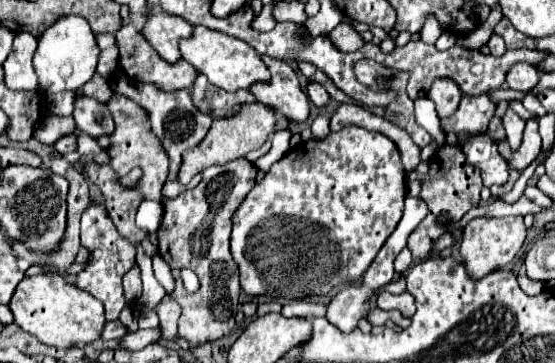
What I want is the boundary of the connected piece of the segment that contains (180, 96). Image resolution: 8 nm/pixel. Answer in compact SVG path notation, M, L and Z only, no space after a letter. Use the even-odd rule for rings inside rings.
M119 76L119 78L113 78L111 82L111 90L113 92L119 92L119 94L125 94L129 96L131 100L139 102L139 106L147 112L147 118L149 118L149 124L151 128L155 128L155 136L161 140L167 156L169 156L169 176L167 176L167 182L163 186L165 194L181 194L181 190L187 190L189 186L183 186L179 184L177 180L177 172L181 168L181 160L183 160L183 152L187 152L189 148L195 148L203 142L203 138L207 136L209 128L211 128L211 118L207 118L207 114L201 114L199 110L195 110L195 106L191 104L191 96L189 96L189 90L161 90L153 84L141 84L141 82L129 82L127 76Z

